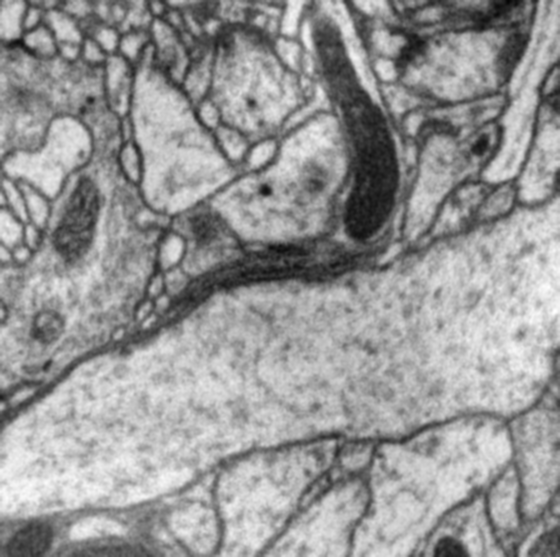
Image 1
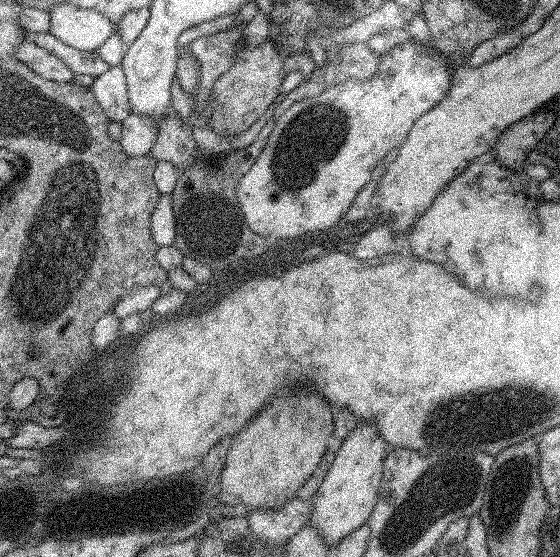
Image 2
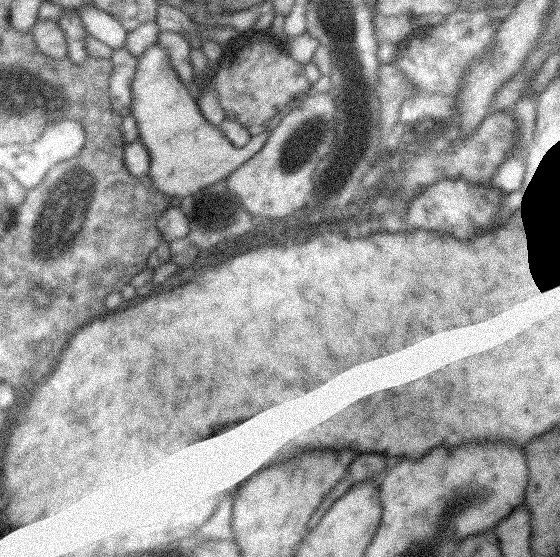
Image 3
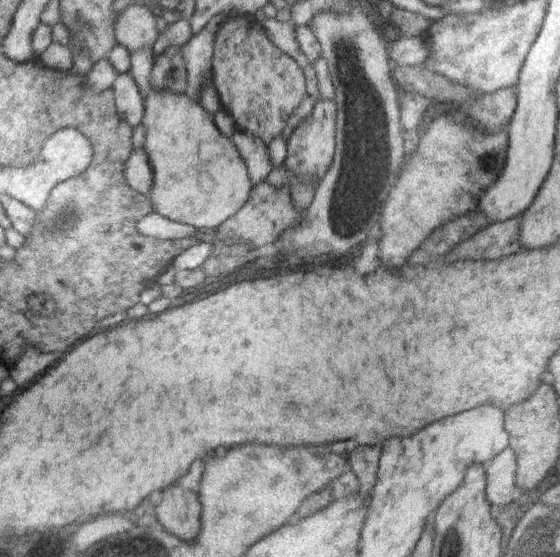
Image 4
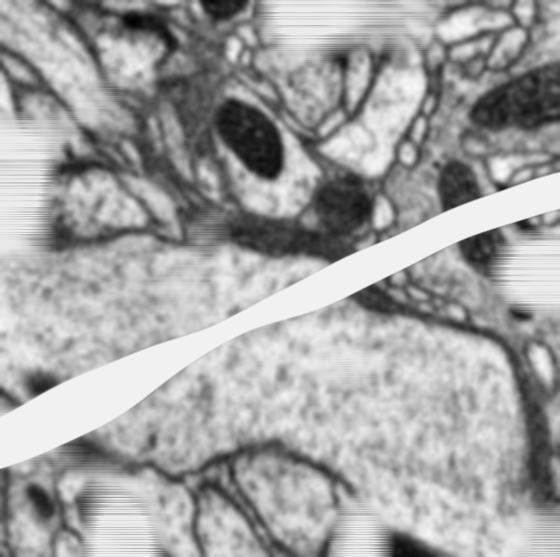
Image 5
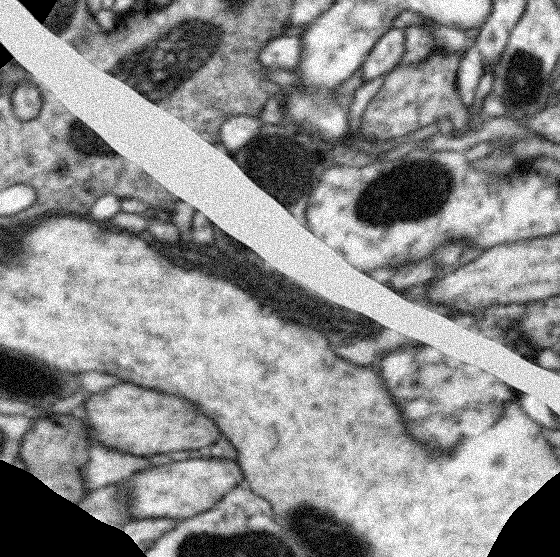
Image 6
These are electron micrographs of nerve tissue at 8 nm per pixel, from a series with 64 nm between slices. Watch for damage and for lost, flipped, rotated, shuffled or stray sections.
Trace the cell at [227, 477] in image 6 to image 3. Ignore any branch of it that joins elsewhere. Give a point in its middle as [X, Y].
[331, 554]

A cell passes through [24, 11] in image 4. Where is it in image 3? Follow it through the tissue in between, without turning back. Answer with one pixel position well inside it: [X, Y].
[23, 15]

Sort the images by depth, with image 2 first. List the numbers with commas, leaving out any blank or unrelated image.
2, 6, 5, 3, 1, 4

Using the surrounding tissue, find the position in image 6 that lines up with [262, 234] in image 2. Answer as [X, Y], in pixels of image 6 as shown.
[310, 219]

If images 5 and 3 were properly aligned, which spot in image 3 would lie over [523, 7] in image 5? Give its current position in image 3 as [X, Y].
[34, 0]

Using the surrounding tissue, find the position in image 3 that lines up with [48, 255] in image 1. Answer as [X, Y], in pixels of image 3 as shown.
[29, 236]

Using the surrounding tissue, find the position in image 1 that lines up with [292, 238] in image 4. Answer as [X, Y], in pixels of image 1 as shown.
[288, 241]

